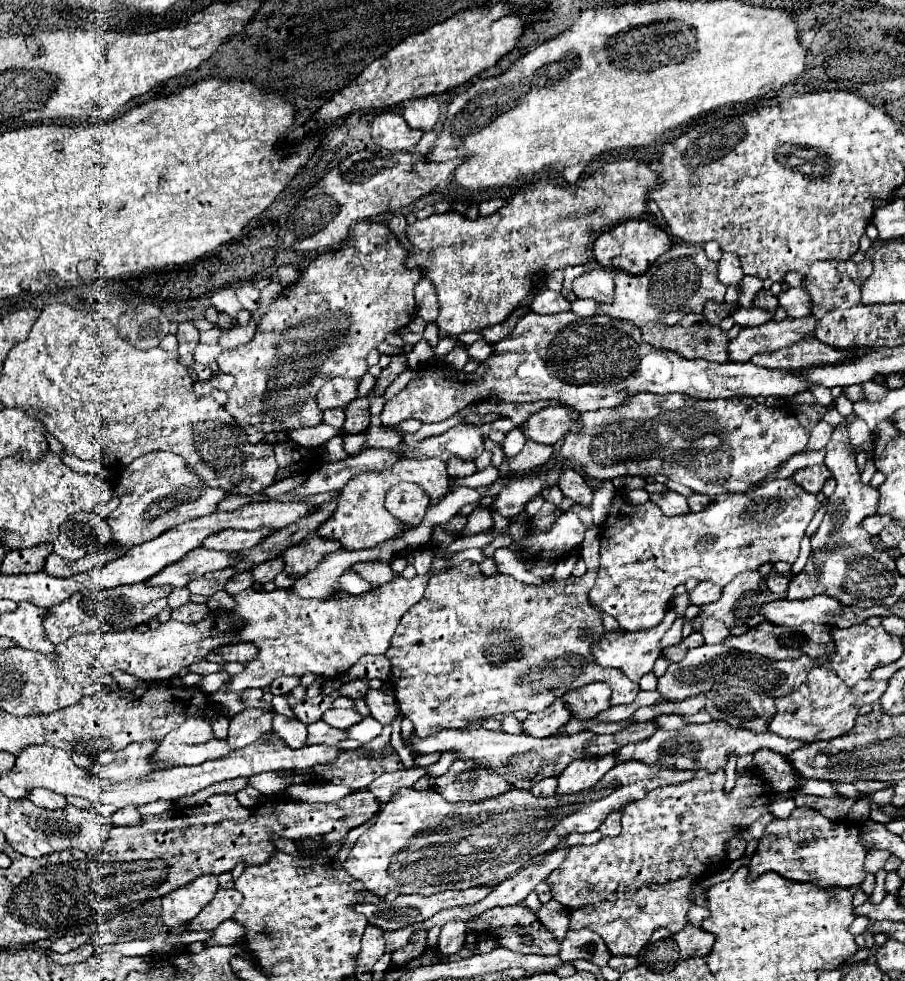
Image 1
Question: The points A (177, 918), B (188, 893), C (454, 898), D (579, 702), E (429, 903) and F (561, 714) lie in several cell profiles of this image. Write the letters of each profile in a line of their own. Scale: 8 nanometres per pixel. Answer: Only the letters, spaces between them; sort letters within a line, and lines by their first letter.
A B
C E
D
F

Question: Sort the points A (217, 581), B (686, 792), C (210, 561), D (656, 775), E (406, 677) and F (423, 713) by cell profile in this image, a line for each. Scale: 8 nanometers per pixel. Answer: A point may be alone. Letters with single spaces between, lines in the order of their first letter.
A
B
C
D
E F

